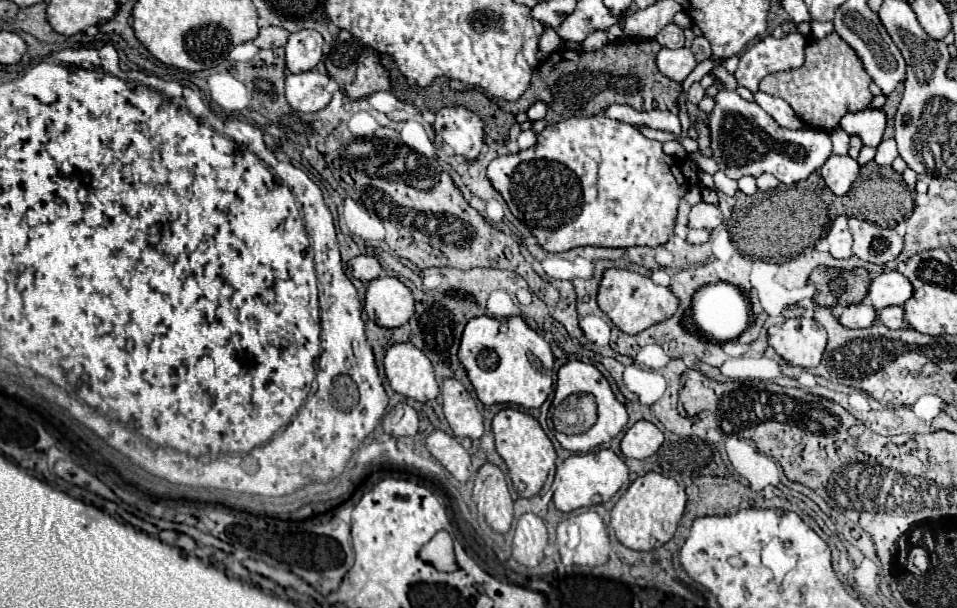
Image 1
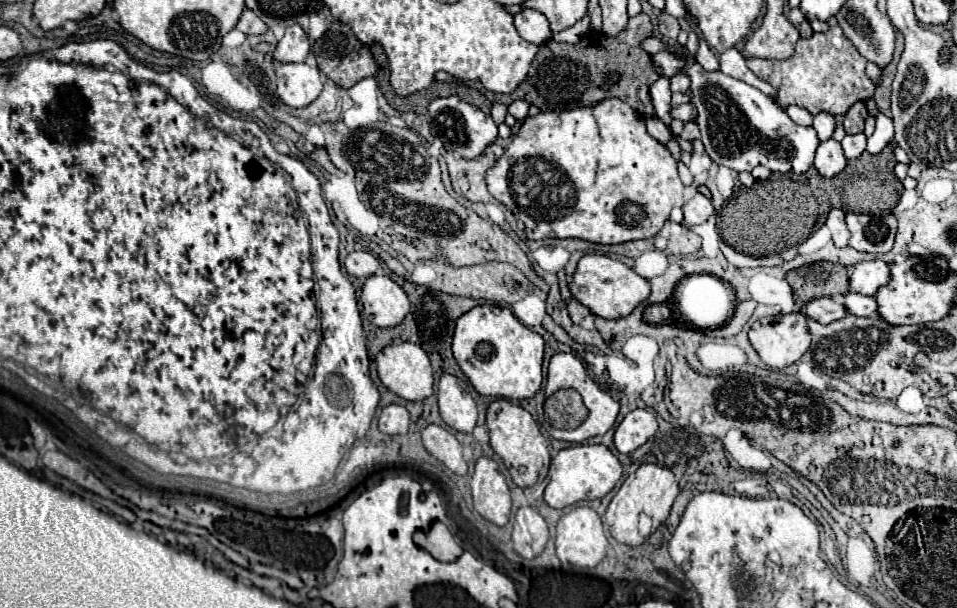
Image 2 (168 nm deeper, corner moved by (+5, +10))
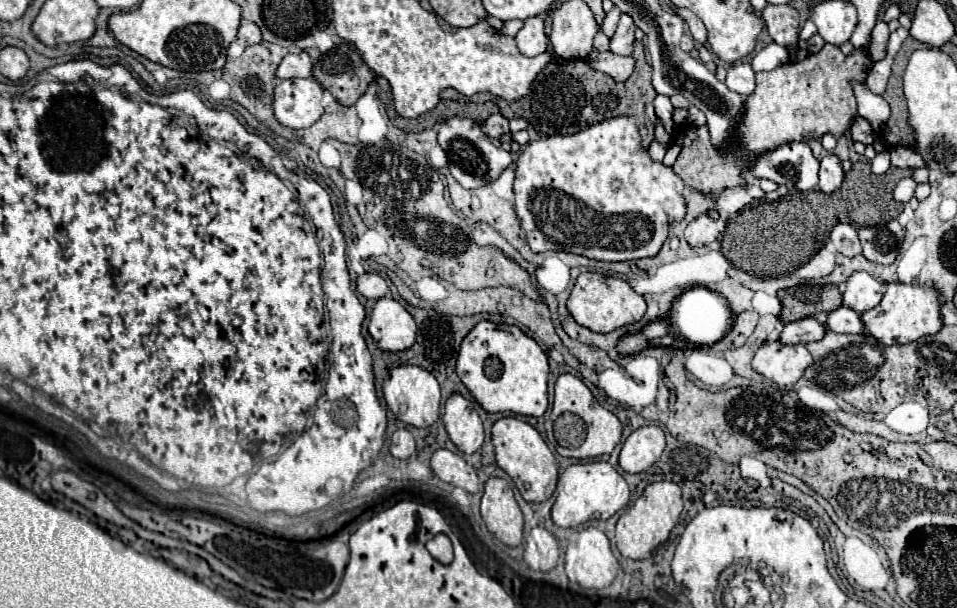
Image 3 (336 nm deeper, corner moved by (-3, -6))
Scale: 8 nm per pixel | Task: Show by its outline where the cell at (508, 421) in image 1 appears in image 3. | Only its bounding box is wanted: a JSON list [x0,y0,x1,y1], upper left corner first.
[493,416,557,502]

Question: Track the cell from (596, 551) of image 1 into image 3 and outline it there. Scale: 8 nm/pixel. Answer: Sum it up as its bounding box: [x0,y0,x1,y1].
[565,528,619,588]

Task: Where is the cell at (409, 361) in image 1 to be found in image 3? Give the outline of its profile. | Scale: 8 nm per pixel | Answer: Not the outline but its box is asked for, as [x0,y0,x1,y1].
[383,366,441,428]

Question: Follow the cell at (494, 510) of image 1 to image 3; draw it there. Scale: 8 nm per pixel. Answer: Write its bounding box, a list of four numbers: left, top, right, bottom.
[481,478,523,548]

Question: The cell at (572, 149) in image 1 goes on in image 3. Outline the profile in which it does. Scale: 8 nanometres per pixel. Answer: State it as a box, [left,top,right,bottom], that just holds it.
[515,116,685,262]

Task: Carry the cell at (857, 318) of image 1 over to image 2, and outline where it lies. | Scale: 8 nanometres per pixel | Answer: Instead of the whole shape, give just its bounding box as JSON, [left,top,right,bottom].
[803,298,847,324]

